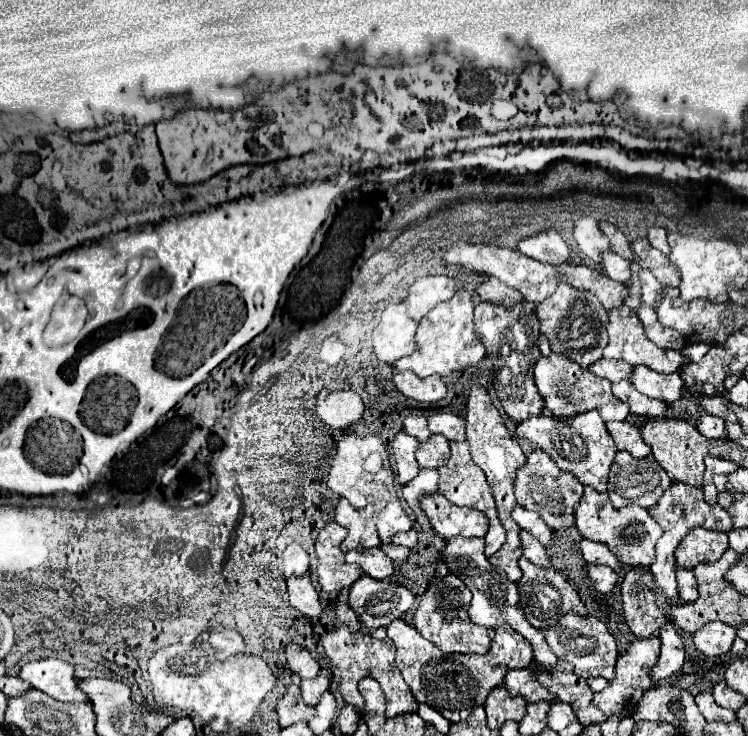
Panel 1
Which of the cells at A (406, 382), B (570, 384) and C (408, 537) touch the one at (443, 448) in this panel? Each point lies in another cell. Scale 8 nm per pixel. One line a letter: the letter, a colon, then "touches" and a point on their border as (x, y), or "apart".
A: apart
B: apart
C: apart

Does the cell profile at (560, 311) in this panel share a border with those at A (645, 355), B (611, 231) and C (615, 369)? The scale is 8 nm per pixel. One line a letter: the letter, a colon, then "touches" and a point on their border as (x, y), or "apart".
A: touches (607, 334)
B: apart
C: touches (594, 361)

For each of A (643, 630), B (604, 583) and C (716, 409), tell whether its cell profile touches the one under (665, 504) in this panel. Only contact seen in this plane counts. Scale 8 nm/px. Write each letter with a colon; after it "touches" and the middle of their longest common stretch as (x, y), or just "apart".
A: touches (654, 579)
B: apart
C: apart

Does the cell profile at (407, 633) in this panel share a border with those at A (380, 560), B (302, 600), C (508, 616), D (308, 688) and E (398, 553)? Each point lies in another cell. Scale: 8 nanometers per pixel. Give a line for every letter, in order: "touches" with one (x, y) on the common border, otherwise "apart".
A: apart
B: apart
C: touches (521, 635)
D: apart
E: apart

